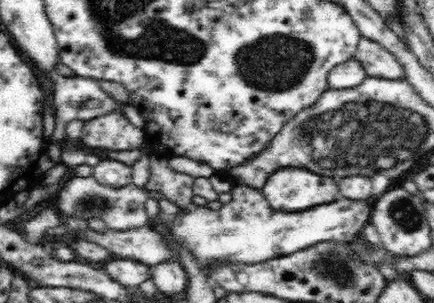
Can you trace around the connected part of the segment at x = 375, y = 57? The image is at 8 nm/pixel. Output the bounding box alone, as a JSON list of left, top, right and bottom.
[354,37,404,80]

